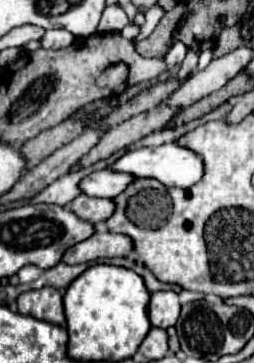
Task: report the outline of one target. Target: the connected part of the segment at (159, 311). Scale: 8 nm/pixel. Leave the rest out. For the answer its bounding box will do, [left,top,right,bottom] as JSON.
[149,290,181,328]

